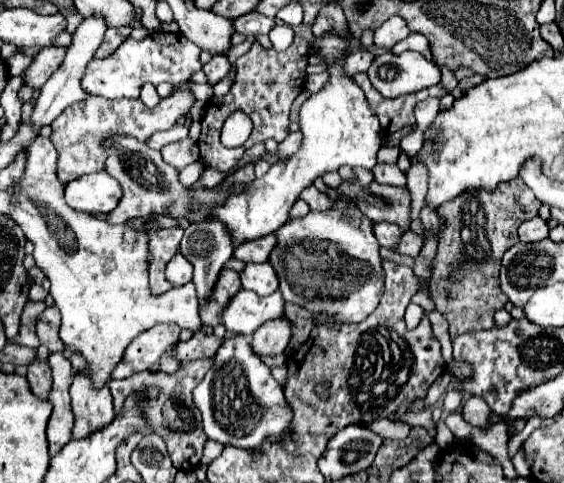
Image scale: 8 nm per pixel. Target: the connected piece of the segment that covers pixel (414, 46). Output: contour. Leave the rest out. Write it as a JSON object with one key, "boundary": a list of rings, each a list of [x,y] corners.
{"boundary":[[[410,34],[408,38],[400,40],[400,42],[398,42],[396,46],[393,46],[391,50],[395,54],[406,52],[406,50],[416,50],[416,52],[420,52],[422,56],[432,58],[432,54],[430,54],[430,46],[428,46],[428,40],[424,40],[422,34]]]}

